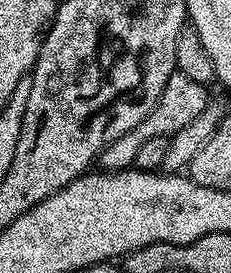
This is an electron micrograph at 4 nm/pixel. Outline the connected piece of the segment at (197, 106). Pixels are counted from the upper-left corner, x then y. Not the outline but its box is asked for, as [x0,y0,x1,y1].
[97,71,209,171]

